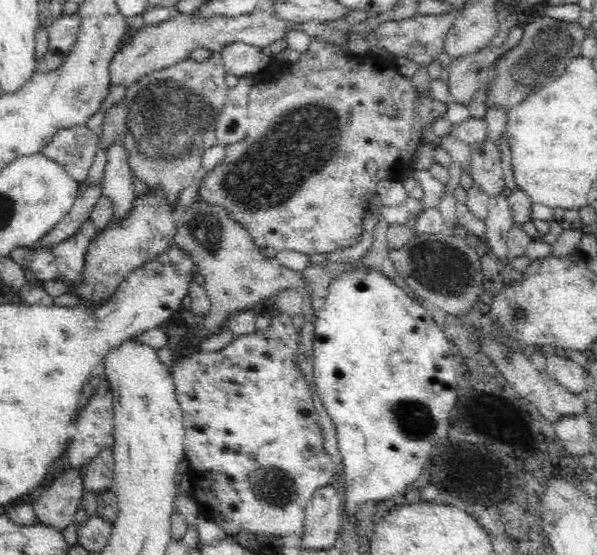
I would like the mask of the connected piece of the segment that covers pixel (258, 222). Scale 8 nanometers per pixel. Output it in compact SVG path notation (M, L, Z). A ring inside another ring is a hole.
M311 40L308 50L300 53L296 62L285 61L274 67L263 68L255 73L255 83L249 90L249 104L247 108L249 128L247 136L239 143L227 145L225 156L211 171L203 178L198 188L199 198L214 206L223 206L227 213L240 225L248 230L252 240L256 243L262 256L275 258L280 250L294 250L302 254L324 254L352 247L362 238L362 216L370 205L370 198L376 193L376 186L380 180L400 178L402 171L406 171L411 164L411 158L418 146L422 144L423 132L430 129L433 123L445 118L448 103L441 103L430 93L424 98L419 98L415 86L410 78L400 74L397 68L388 68L374 64L374 60L366 54L364 58L356 60L354 55L349 54L343 48L333 46L322 40ZM364 84L378 84L372 90L350 90L350 88L364 88ZM368 160L374 160L378 168L374 175L370 175L366 170Z

